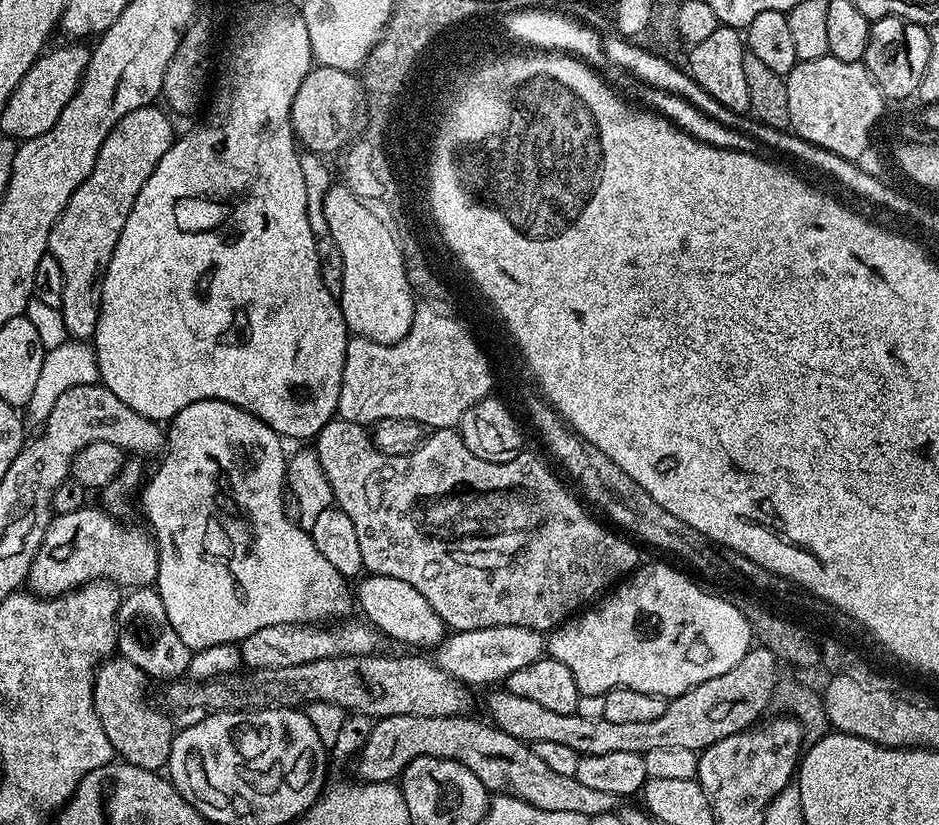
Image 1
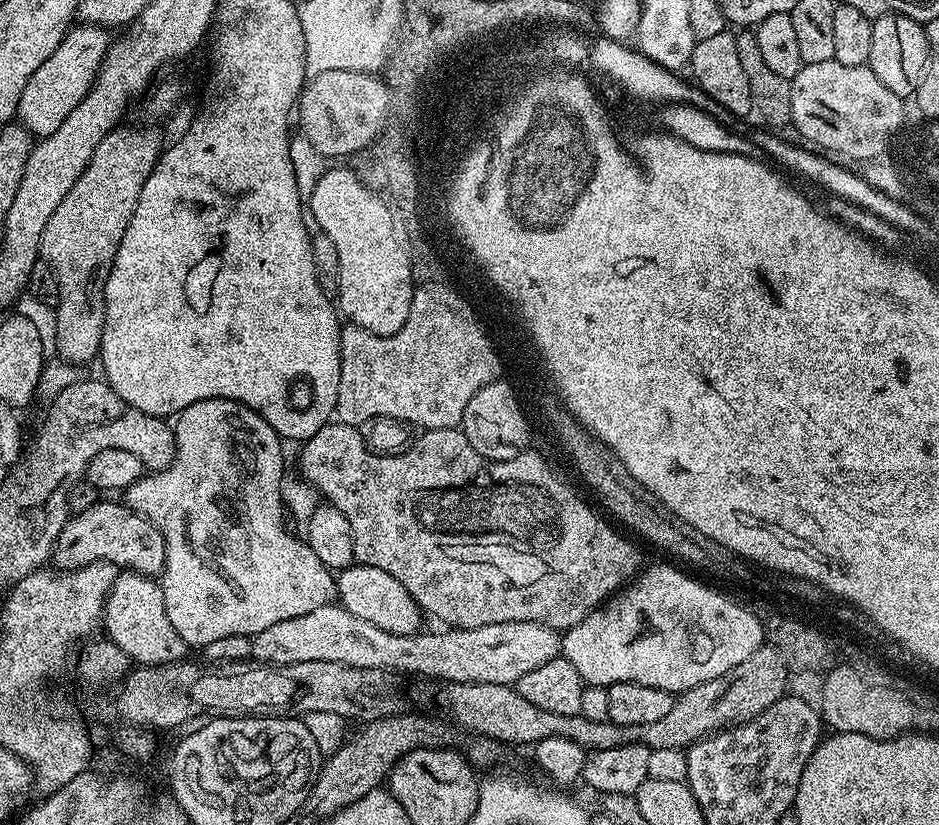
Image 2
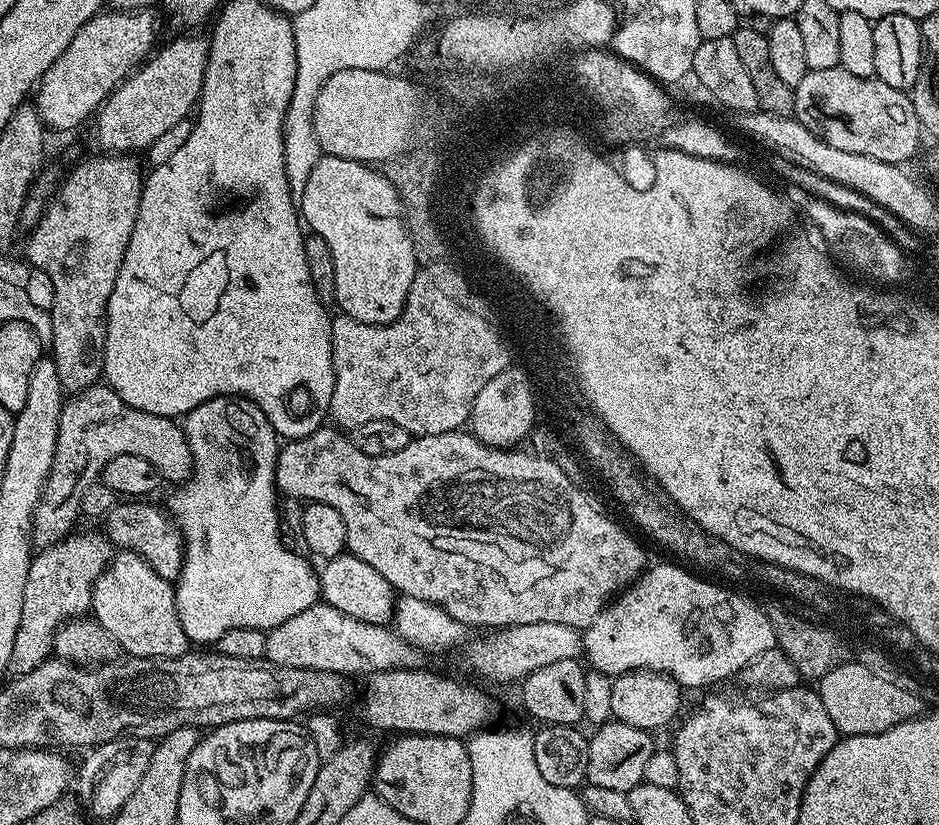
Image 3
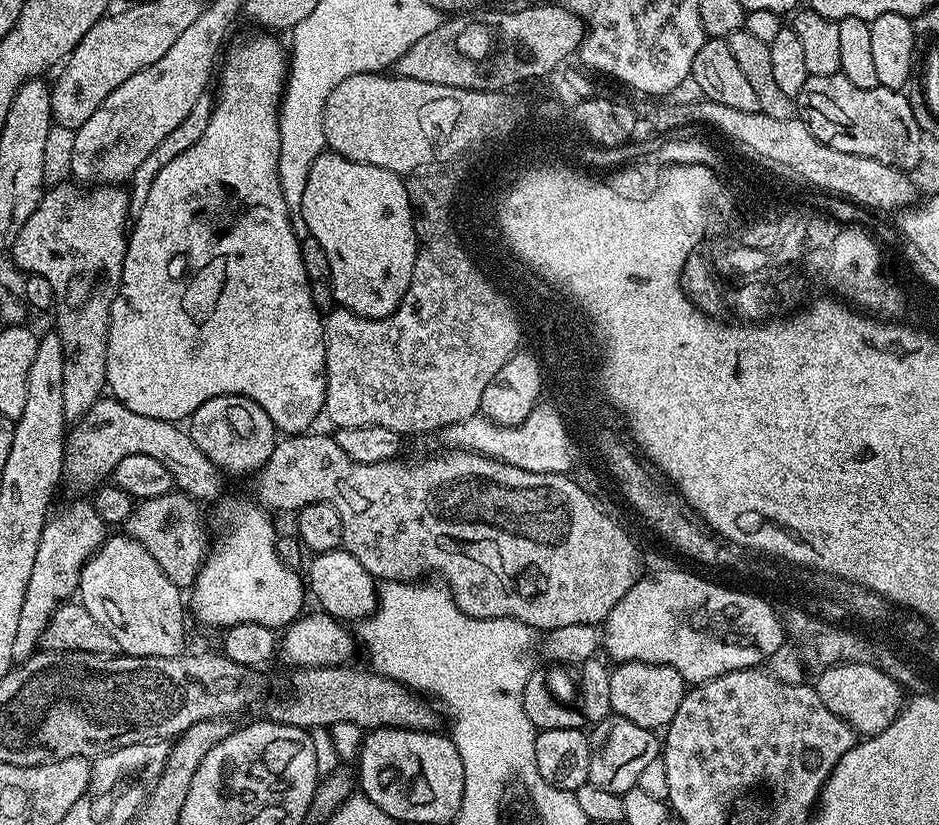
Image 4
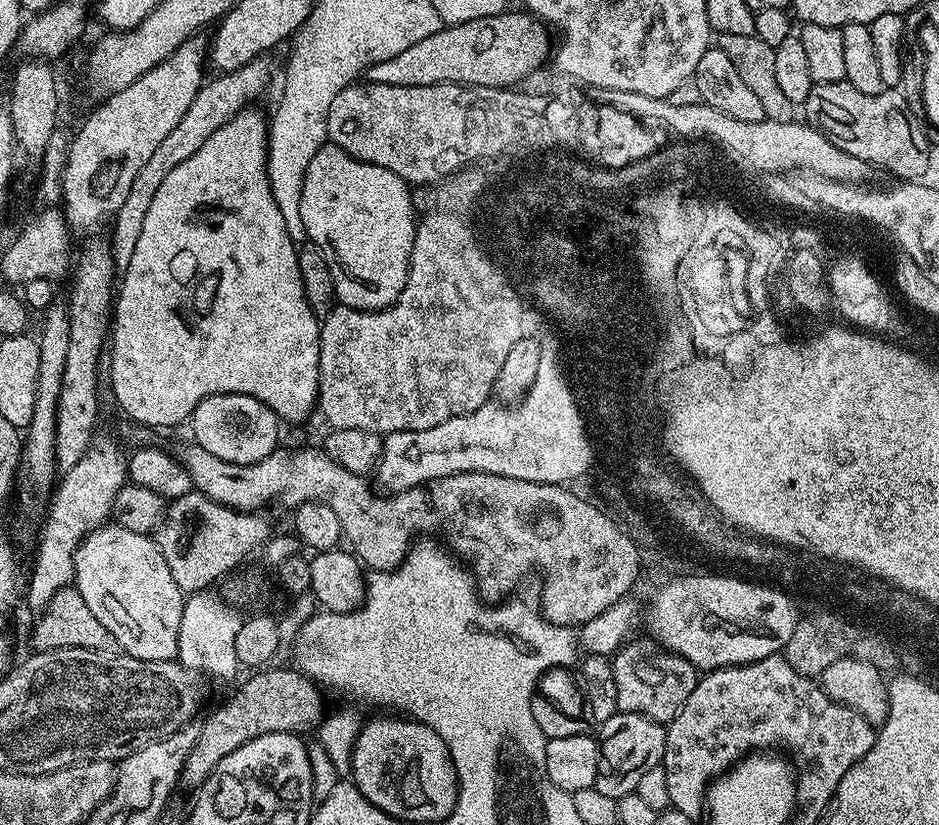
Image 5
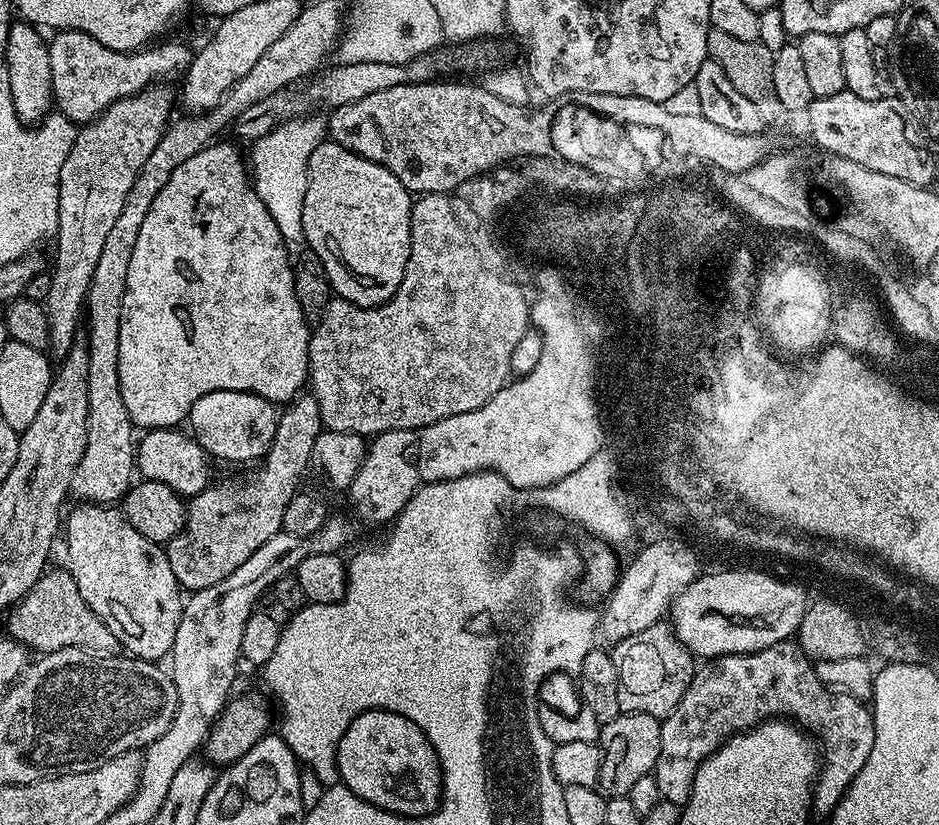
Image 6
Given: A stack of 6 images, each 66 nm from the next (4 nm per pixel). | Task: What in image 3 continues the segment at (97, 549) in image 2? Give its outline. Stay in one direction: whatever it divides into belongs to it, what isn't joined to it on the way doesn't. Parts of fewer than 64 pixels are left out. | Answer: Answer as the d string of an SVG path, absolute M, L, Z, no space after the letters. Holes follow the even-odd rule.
M136 498L133 499L131 502L120 502L117 503L115 508L112 508L109 510L107 516L103 517L102 524L104 524L104 528L102 527L102 532L105 537L117 549L123 550L125 552L137 552L139 556L141 556L142 559L144 559L146 562L150 562L150 566L154 566L154 570L158 570L158 574L162 574L162 578L166 578L167 580L171 580L173 582L180 579L180 571L182 570L182 566L184 565L184 538L180 534L180 529L173 517L171 515L164 516L164 512L162 509L159 508L156 504L148 504L152 502L145 502L143 499Z

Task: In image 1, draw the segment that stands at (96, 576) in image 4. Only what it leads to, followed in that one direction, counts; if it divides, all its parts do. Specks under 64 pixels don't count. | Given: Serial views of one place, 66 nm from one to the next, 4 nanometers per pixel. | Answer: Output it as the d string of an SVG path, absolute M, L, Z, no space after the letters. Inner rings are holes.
M155 587L138 588L129 591L127 595L121 599L116 615L116 646L119 655L134 662L134 666L138 666L150 678L156 679L157 676L158 679L164 680L163 682L171 682L183 677L190 666L193 651L186 646L186 642L182 642L182 638L178 638L174 626L170 626L166 618L166 606L162 606L162 598L156 593Z

